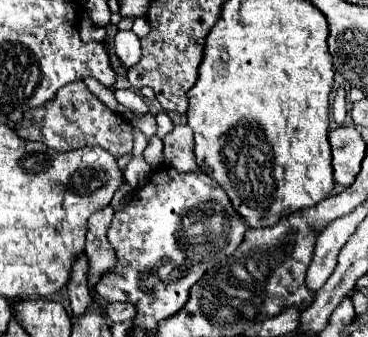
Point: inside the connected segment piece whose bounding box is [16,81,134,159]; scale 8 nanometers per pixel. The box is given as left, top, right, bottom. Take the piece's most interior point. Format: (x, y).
(73, 118)

